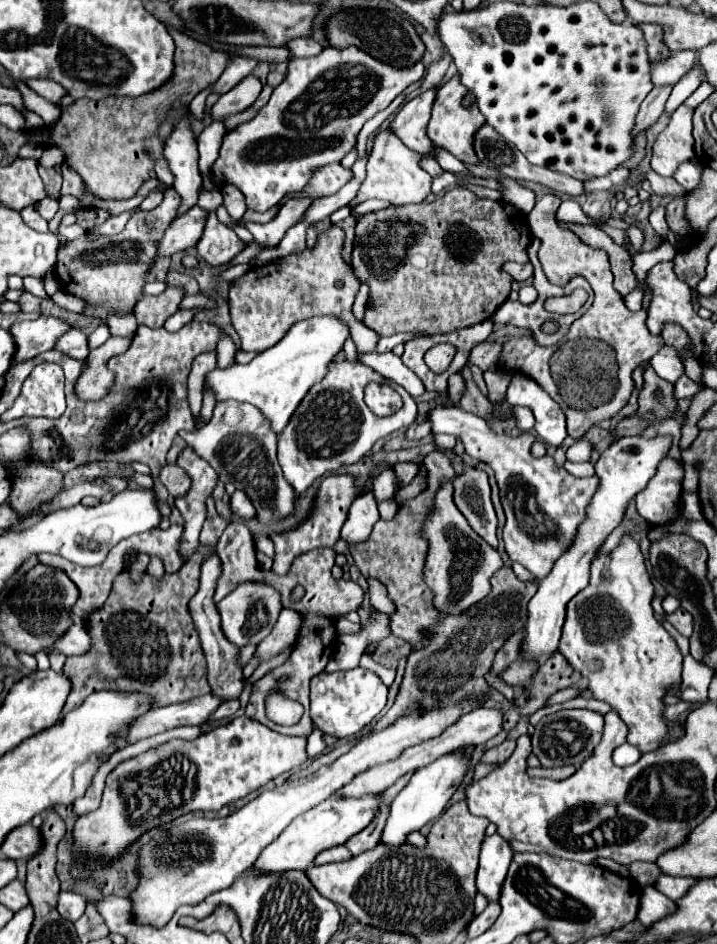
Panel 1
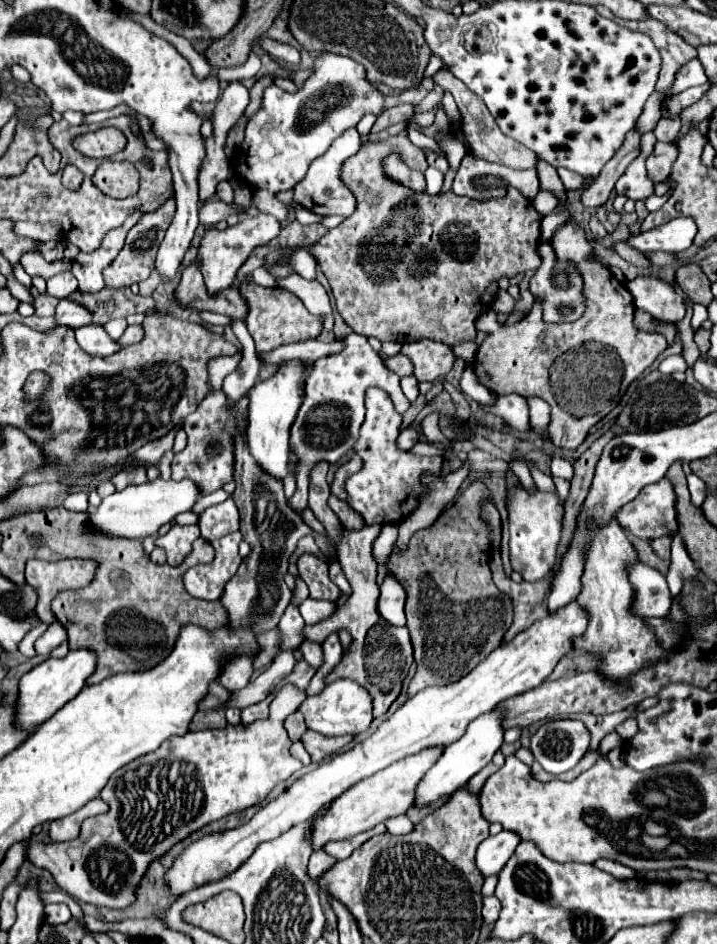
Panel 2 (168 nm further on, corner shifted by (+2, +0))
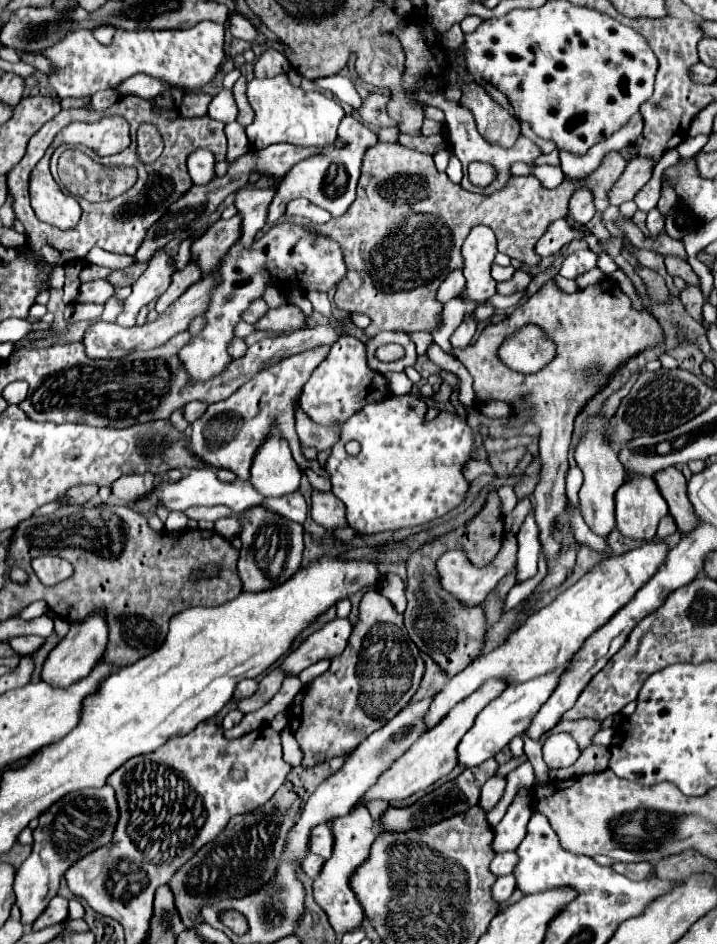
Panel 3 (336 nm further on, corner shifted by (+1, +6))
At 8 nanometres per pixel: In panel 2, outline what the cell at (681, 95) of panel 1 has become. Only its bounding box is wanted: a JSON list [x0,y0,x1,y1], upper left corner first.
[655,117,681,143]

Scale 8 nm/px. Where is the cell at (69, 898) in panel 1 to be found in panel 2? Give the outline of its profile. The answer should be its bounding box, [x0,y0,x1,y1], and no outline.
[45,903,71,925]

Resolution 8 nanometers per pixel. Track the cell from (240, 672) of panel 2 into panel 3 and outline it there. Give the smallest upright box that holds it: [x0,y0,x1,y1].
[234,679,258,701]

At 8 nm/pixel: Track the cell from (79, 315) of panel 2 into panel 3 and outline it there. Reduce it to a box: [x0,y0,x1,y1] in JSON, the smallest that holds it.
[76,279,114,303]

